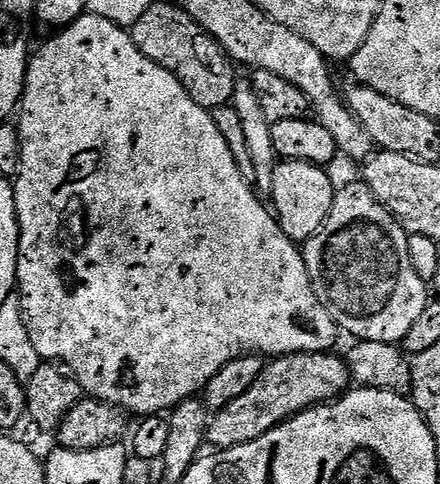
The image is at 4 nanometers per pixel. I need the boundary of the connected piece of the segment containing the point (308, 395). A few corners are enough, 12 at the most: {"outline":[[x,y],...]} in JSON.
{"outline":[[332,352],[269,359],[254,386],[209,419],[207,443],[254,442],[343,396]]}

